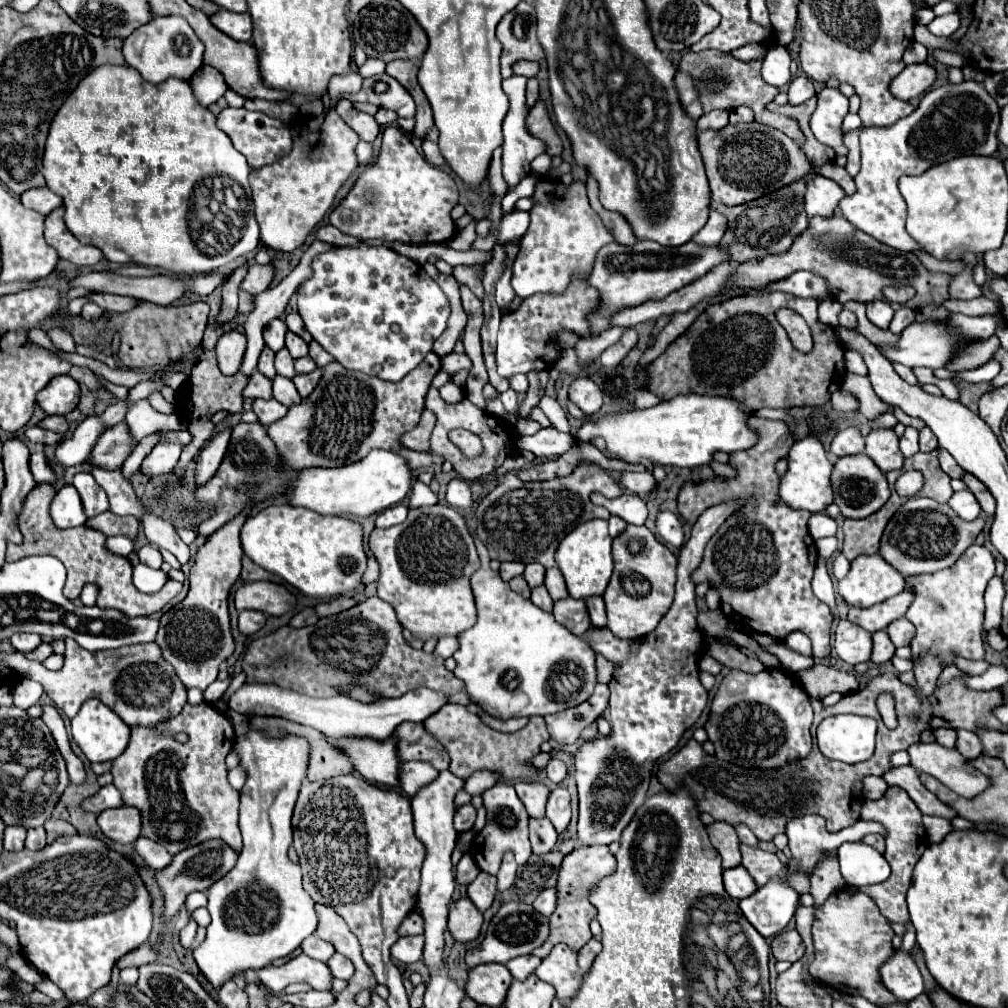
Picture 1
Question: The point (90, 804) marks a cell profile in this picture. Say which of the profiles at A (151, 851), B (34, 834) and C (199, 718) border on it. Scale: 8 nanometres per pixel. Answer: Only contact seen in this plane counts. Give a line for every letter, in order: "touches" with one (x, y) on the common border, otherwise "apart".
A: apart
B: apart
C: touches (119, 793)

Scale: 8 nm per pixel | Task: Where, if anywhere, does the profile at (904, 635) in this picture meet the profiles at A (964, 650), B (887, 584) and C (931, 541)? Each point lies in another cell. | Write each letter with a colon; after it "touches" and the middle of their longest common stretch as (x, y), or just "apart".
A: touches (913, 626)
B: apart
C: apart

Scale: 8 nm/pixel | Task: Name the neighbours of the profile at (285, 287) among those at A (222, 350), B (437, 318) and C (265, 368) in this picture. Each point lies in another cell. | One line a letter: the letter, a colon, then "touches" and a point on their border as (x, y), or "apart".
A: touches (245, 350)
B: touches (312, 268)
C: touches (259, 357)

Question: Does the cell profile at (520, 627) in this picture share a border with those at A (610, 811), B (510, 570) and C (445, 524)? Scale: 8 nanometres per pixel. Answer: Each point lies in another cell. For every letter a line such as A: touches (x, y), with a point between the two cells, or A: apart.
A: touches (589, 644)
B: touches (501, 577)
C: touches (474, 602)

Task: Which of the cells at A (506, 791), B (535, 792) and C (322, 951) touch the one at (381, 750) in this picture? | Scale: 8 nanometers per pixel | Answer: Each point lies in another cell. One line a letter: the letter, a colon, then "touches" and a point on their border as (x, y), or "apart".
A: apart
B: apart
C: apart

